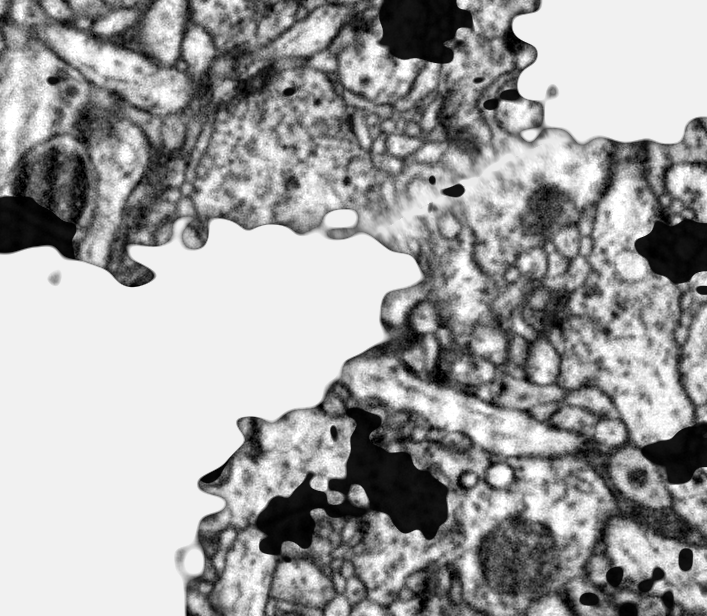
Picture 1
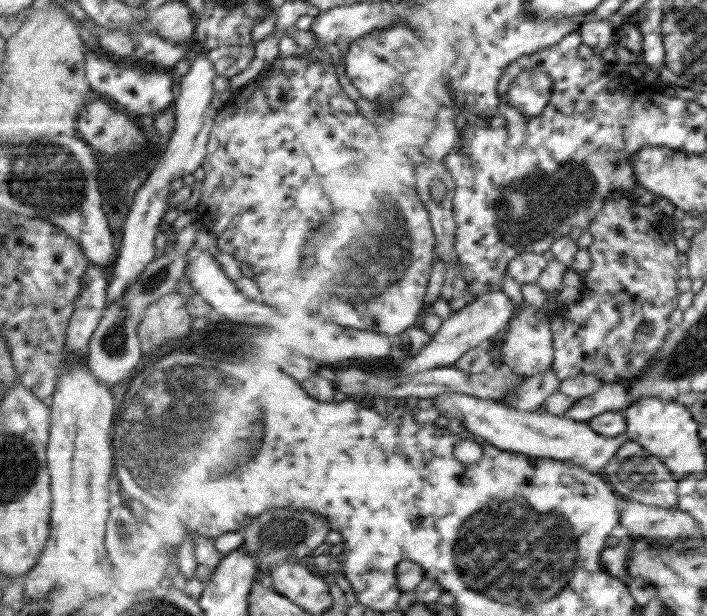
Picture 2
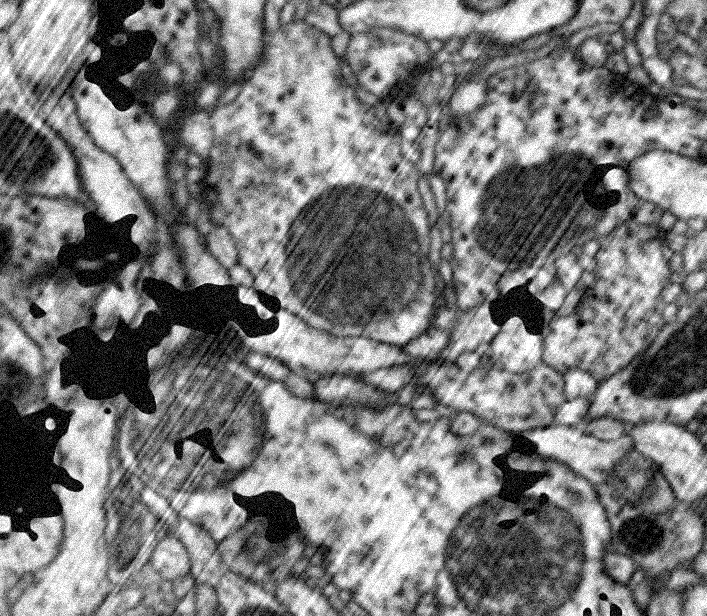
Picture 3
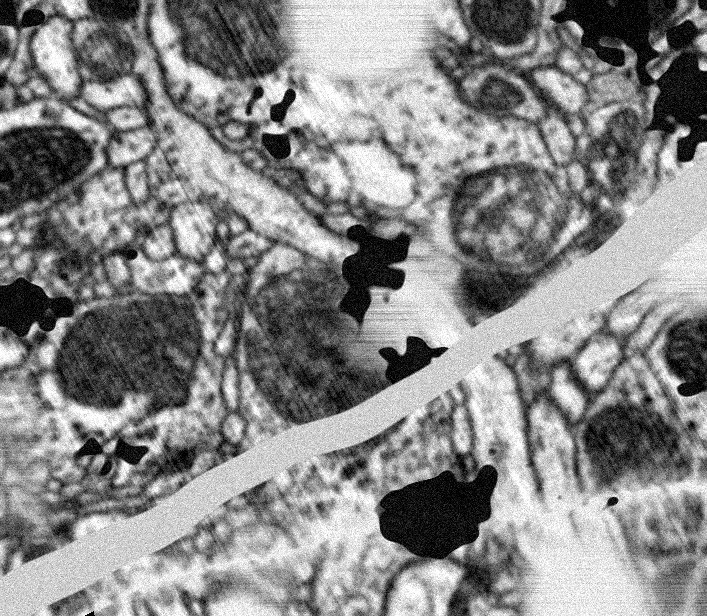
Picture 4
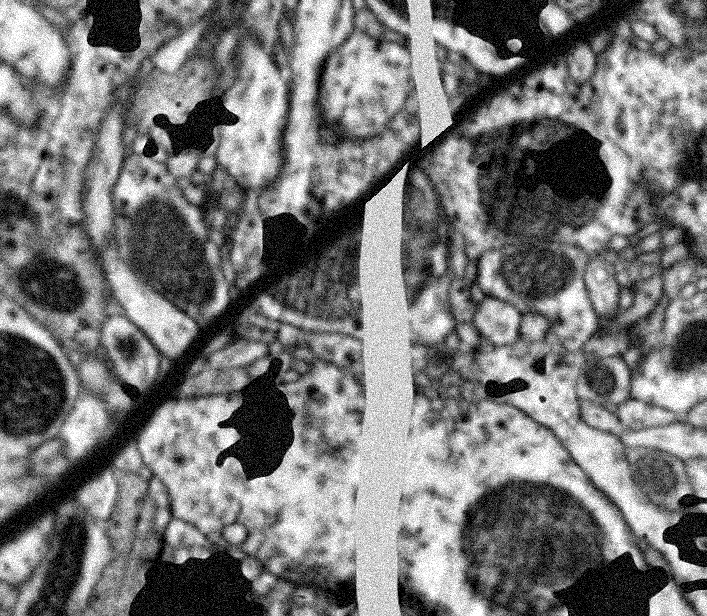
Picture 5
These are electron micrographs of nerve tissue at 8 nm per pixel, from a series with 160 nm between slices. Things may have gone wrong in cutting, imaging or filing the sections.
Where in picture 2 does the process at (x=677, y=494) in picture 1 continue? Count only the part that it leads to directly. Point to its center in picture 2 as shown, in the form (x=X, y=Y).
(x=699, y=498)

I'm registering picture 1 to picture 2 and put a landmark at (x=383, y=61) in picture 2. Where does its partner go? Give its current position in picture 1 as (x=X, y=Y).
(x=377, y=57)

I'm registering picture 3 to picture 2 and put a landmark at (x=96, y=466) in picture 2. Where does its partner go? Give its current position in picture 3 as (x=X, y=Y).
(x=100, y=458)

